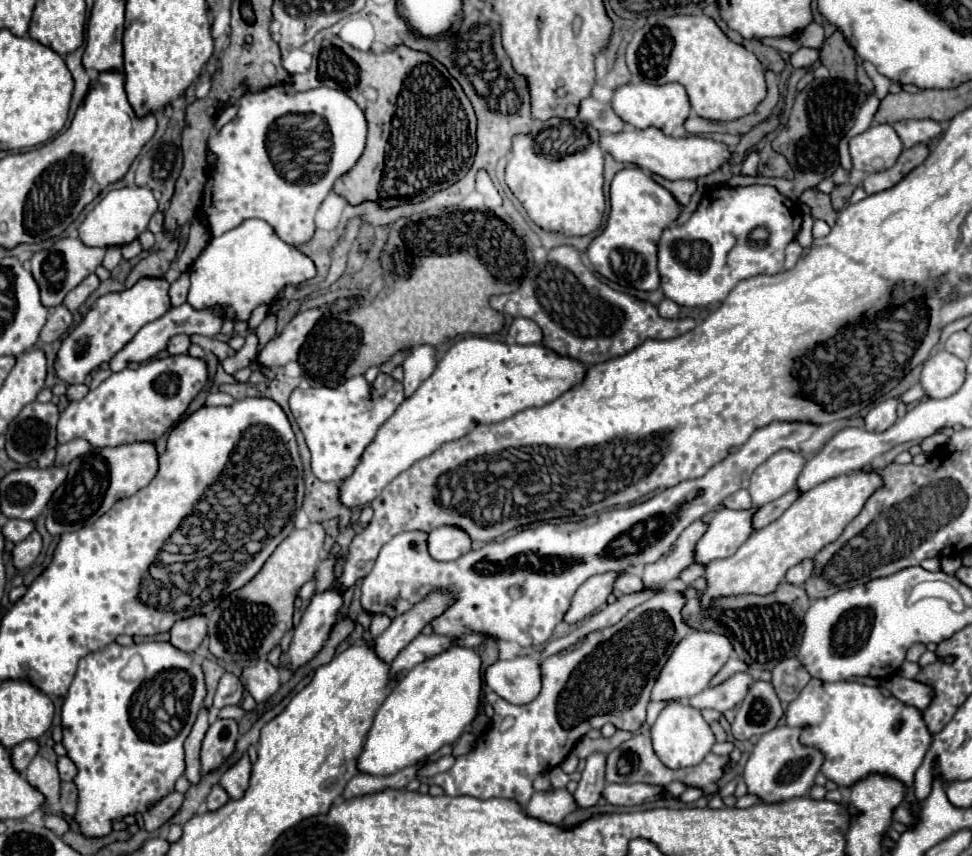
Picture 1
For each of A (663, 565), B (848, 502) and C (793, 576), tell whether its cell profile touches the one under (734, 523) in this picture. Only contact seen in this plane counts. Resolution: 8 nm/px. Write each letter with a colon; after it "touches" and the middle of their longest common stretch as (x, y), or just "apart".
A: touches (698, 540)
B: touches (732, 554)
C: apart

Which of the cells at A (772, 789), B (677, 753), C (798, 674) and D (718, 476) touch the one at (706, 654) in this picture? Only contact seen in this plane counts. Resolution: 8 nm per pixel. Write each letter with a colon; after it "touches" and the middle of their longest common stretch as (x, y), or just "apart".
A: apart
B: touches (678, 700)
C: apart
D: apart

